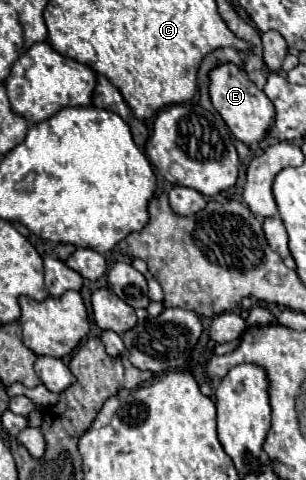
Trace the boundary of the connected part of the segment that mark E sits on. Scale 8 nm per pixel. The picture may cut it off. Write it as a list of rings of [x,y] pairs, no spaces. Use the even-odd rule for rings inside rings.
[[[226,63],[226,65],[220,65],[216,67],[212,73],[210,73],[210,99],[212,99],[212,105],[216,107],[216,111],[222,115],[222,119],[226,121],[226,125],[230,127],[232,135],[246,143],[246,145],[252,145],[252,143],[260,143],[264,139],[264,135],[268,133],[272,121],[274,121],[274,107],[272,107],[272,101],[264,95],[264,91],[260,91],[250,79],[248,75],[244,73],[244,69],[232,65],[232,63]]]

